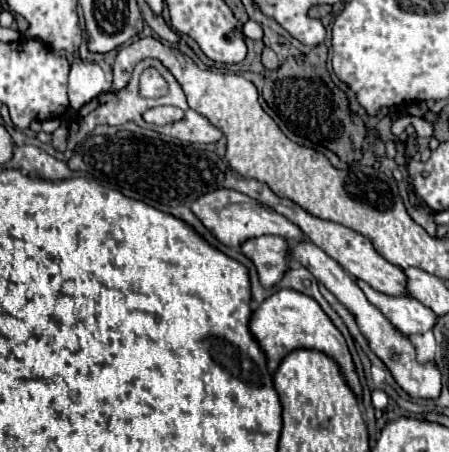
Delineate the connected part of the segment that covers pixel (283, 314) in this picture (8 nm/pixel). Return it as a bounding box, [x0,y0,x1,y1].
[251,290,361,402]

